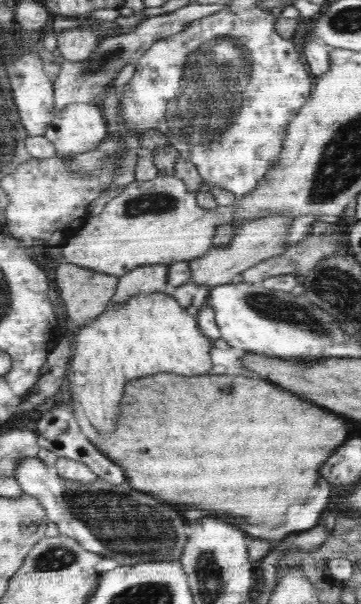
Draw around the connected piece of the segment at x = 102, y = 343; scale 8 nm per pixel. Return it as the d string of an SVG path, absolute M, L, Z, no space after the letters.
M166 291L153 292L153 294L137 294L129 298L129 304L125 308L107 308L101 317L94 319L90 326L83 326L77 336L77 343L72 352L72 362L68 371L69 378L75 372L85 376L85 386L79 387L70 381L64 387L63 398L67 401L72 398L79 402L81 410L100 434L111 434L115 432L115 422L119 414L119 404L123 396L123 388L129 380L143 378L159 374L159 372L173 372L181 376L199 376L207 374L211 370L211 359L209 352L214 346L214 340L205 336L199 328L195 316L191 311L181 308L174 298Z

